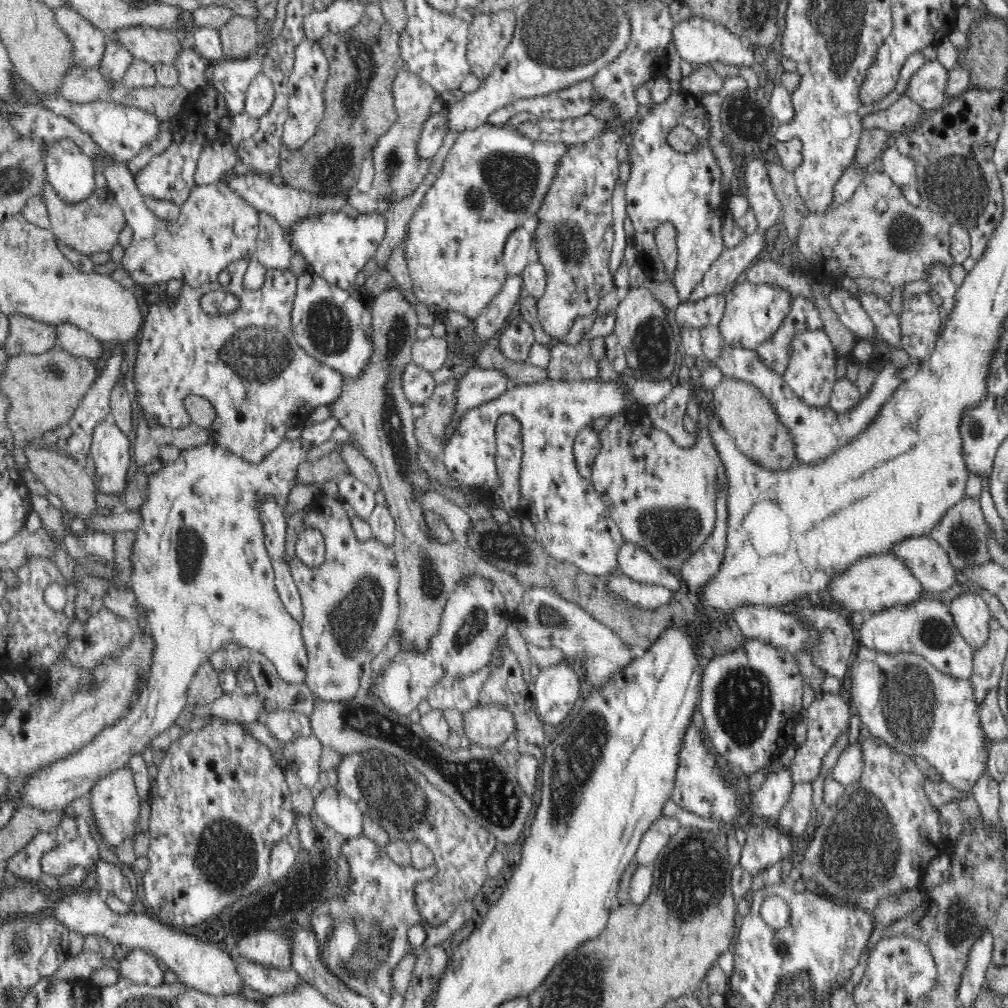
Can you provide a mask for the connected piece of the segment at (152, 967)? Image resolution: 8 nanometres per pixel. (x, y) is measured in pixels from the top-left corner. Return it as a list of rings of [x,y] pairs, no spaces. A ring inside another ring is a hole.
[[[130,949],[119,962],[119,976],[138,985],[160,986],[164,982],[162,969],[156,957],[142,949]]]

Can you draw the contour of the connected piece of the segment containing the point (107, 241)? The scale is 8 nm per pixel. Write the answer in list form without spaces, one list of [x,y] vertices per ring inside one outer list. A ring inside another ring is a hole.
[[[48,180],[43,186],[42,193],[51,224],[50,229],[54,236],[66,246],[90,257],[95,253],[110,252],[119,242],[120,232],[127,222],[122,207],[107,186],[104,188],[96,187],[85,201],[77,203],[67,203],[60,199]]]

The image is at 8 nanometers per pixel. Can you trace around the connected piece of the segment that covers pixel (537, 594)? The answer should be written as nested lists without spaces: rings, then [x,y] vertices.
[[[527,587],[514,620],[526,643],[532,642],[540,648],[559,648],[571,660],[582,658],[594,687],[608,682],[634,658],[628,644],[611,628],[588,614],[579,604],[562,598],[550,588]]]

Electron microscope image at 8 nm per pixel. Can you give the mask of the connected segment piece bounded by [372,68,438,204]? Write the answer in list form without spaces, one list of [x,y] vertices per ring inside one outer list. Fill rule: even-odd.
[[[407,68],[400,69],[392,84],[392,98],[396,121],[377,139],[372,147],[374,176],[372,187],[378,192],[377,200],[400,202],[410,196],[422,182],[432,158],[421,160],[417,155],[417,144],[424,122],[430,118],[430,106],[438,95],[436,90]]]

